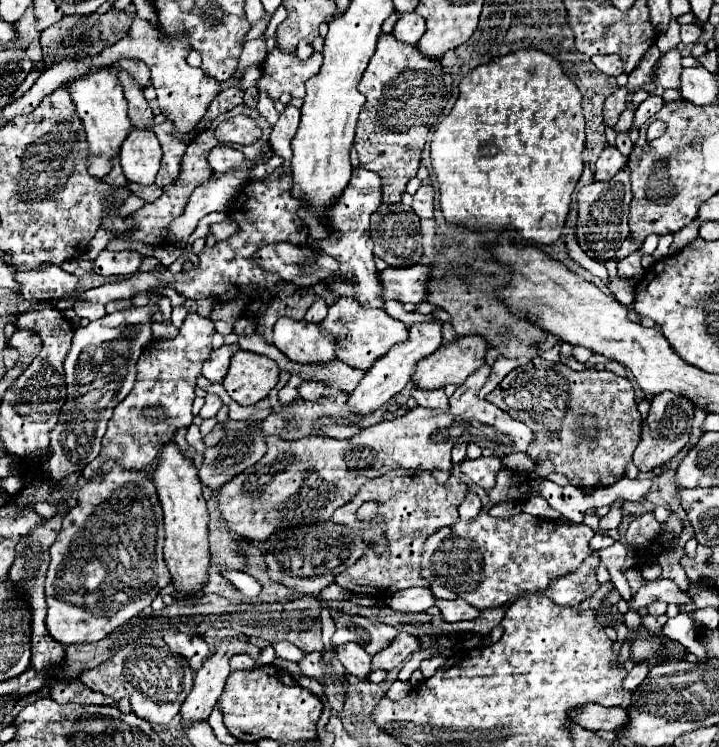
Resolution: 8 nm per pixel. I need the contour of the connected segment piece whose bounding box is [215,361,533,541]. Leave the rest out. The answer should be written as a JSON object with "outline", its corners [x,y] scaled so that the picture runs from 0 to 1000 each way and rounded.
{"outline":[[[675,483],[666,497],[655,499],[644,515],[636,518],[636,523],[624,531],[627,548],[624,550],[597,550],[588,545],[577,545],[569,553],[530,564],[524,569],[516,569],[510,574],[502,574],[499,582],[491,588],[460,588],[460,585],[421,585],[416,590],[394,590],[394,588],[371,588],[371,606],[355,625],[344,625],[335,636],[330,636],[316,652],[307,652],[299,663],[302,681],[305,681],[305,700],[313,700],[313,705],[335,719],[355,722],[355,724],[371,724],[382,711],[413,705],[416,700],[433,700],[433,697],[455,697],[466,681],[485,673],[508,649],[510,644],[535,636],[544,628],[613,628],[624,631],[624,609],[627,598],[636,593],[647,593],[644,585],[661,588],[661,593],[672,601],[683,601],[691,609],[733,604],[741,580],[733,569],[725,564],[711,561],[702,550],[680,542],[677,537],[663,531],[663,523],[675,515],[680,505],[683,489]]]}

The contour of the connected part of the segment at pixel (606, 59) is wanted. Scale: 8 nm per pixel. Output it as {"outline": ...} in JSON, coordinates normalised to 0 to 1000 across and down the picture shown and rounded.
{"outline":[[[828,74],[828,76],[822,76],[822,84],[825,84],[833,95],[839,95],[841,100],[858,103],[858,100],[866,98],[866,87],[864,87],[861,74]]]}

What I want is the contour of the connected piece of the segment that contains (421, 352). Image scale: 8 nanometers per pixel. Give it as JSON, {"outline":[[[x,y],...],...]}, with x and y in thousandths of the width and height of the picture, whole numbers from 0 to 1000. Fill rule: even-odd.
{"outline":[[[611,427],[594,432],[574,432],[569,440],[569,454],[544,465],[544,470],[533,475],[533,481],[524,481],[519,491],[508,499],[508,505],[499,510],[499,518],[494,518],[494,523],[483,529],[483,542],[488,545],[491,558],[508,558],[519,553],[522,548],[535,542],[547,529],[558,526],[572,507],[580,483],[599,475],[605,467],[613,465],[613,459],[616,459],[616,432]]]}

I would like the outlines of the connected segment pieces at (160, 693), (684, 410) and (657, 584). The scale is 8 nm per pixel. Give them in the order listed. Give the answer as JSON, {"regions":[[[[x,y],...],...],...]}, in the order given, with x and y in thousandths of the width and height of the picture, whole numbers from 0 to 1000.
{"regions":[[[[224,853],[185,858],[177,869],[168,869],[149,882],[149,888],[118,898],[110,909],[124,922],[138,925],[146,933],[160,938],[171,933],[179,936],[185,954],[218,973],[232,973],[241,965],[241,960],[249,954],[252,938],[257,938],[268,920],[268,898],[260,882],[241,874]]],[[[936,523],[917,526],[905,534],[905,548],[894,566],[892,590],[880,606],[880,620],[886,622],[889,631],[905,631],[919,625],[953,598],[953,593],[961,585],[958,577],[964,569],[964,550],[967,550],[967,542],[961,542],[958,534],[950,534],[950,529],[939,529]]],[[[917,775],[917,778],[900,778],[892,783],[892,788],[872,805],[878,818],[889,818],[892,813],[900,813],[908,805],[925,805],[925,807],[955,807],[961,799],[947,791],[936,778]]]]}

